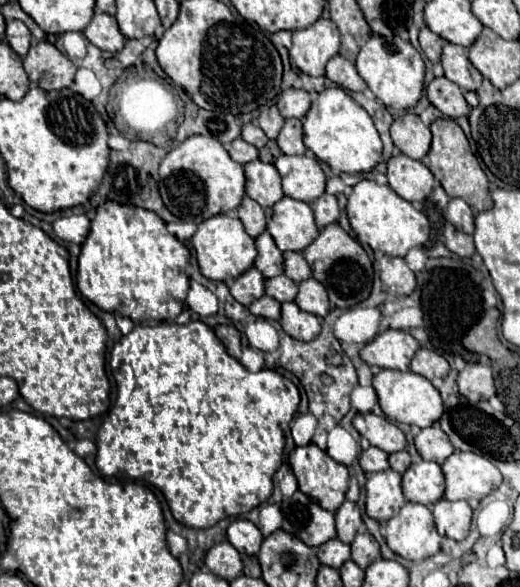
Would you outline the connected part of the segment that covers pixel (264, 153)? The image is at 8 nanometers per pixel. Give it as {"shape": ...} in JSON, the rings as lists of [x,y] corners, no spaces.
{"shape":[[[270,140],[270,142],[260,150],[260,160],[262,160],[262,162],[274,162],[280,154],[282,154],[282,152],[280,152],[278,144],[276,144],[274,140]]]}

